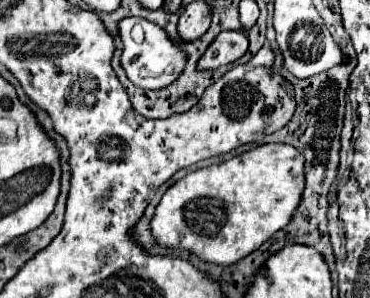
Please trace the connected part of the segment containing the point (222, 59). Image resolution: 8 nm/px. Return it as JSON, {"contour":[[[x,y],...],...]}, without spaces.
{"contour":[[[222,31],[198,61],[200,69],[216,69],[240,59],[248,49],[246,31]]]}

